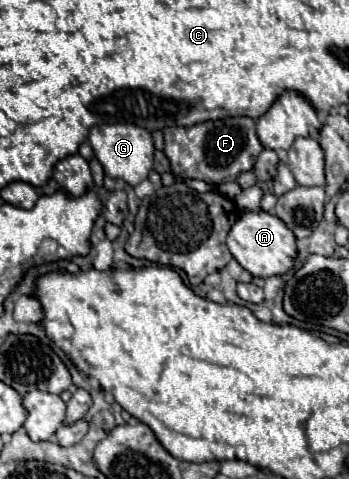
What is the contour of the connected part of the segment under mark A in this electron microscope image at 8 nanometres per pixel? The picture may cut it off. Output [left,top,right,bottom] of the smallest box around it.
[226,210,296,278]

